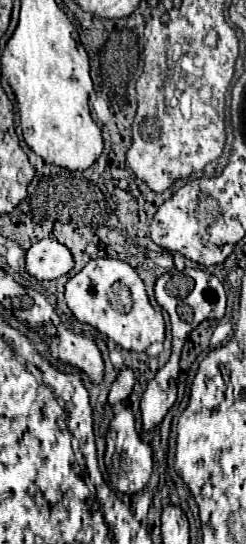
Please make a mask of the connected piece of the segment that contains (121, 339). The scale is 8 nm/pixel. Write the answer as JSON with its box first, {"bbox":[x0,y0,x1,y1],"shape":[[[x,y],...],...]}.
{"bbox":[65,258,165,352],"shape":[[[97,258],[65,284],[65,304],[79,322],[105,334],[109,340],[131,352],[145,352],[153,342],[163,342],[165,322],[161,310],[153,308],[139,274],[121,260]]]}

